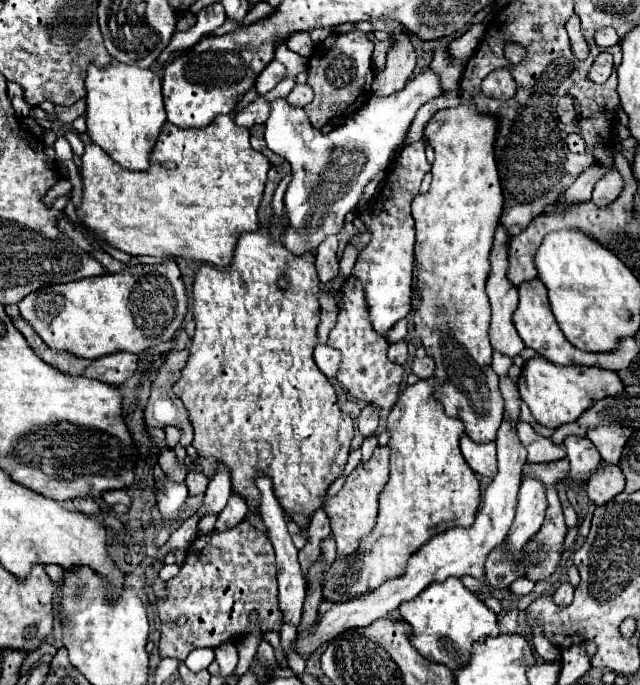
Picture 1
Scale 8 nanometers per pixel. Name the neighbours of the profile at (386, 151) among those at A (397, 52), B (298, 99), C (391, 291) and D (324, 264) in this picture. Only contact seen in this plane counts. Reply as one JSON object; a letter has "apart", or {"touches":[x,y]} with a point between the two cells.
{"A":{"touches":[392,93]},"B":{"touches":[293,104]},"C":{"touches":[394,159]},"D":{"touches":[324,239]}}

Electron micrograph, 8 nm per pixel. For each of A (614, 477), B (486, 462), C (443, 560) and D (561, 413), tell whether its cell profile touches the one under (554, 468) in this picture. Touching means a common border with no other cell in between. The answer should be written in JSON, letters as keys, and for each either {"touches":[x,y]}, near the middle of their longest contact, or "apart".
{"A":"apart","B":"apart","C":{"touches":[521,469]},"D":"apart"}

